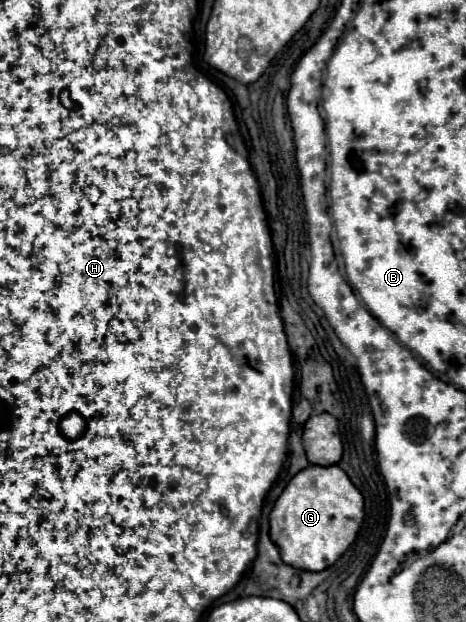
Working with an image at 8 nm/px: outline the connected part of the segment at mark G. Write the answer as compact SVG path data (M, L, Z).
M308 466L290 480L290 484L276 500L270 512L270 538L280 548L280 556L288 566L296 566L298 570L320 572L332 566L348 550L360 530L362 518L364 498L340 466Z

